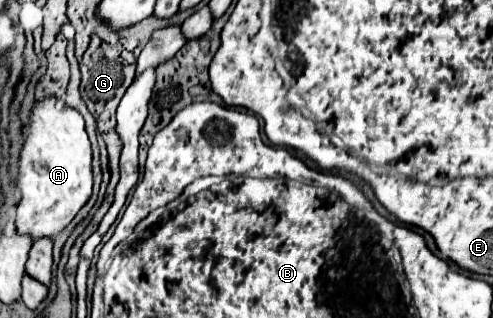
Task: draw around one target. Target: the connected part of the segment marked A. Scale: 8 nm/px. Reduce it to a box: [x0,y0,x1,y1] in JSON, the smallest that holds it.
[16,95,92,237]

